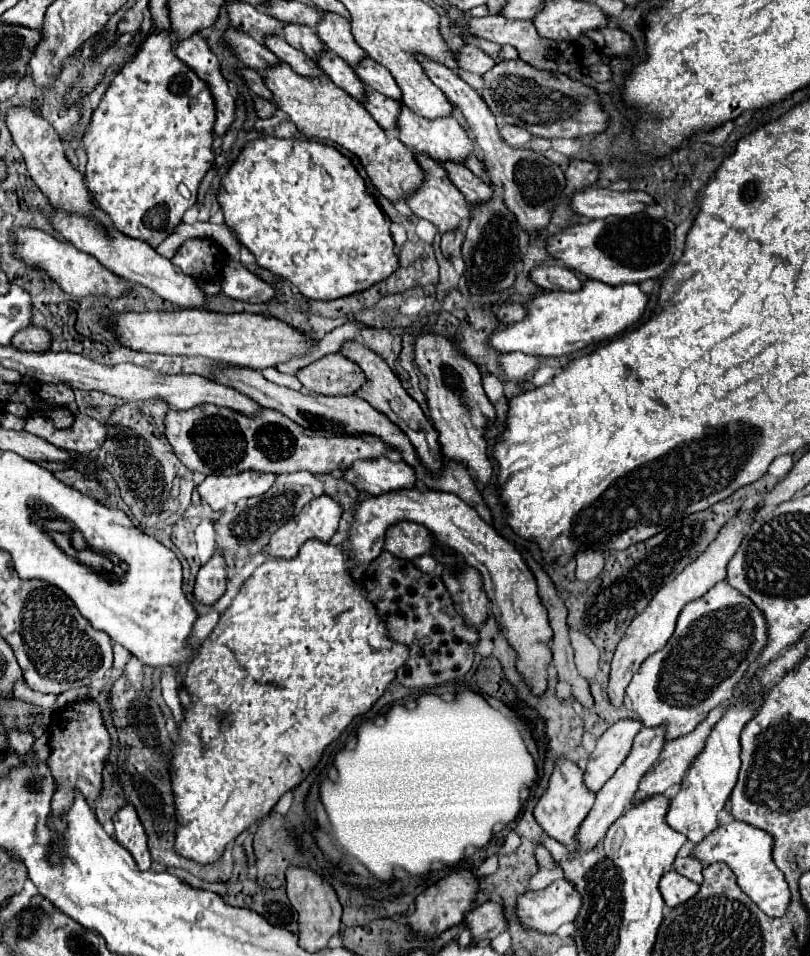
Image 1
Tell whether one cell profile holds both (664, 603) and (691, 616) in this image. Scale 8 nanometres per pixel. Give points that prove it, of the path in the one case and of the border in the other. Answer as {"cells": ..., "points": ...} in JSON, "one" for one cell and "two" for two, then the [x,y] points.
{"cells":"two","points":[[650,657],[667,645],[671,636],[673,636],[676,621],[683,608],[704,596],[715,584],[718,584],[720,581],[726,581]]}

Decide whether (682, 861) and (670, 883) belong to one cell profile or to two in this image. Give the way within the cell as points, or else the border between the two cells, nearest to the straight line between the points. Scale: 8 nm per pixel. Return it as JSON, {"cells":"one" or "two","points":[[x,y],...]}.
{"cells":"two","points":[[674,869],[677,872],[680,872],[683,876],[685,876],[685,878],[688,878],[689,880],[695,882],[696,885],[700,885]]}

